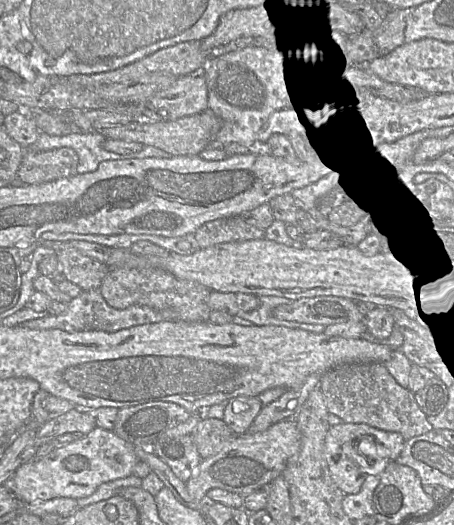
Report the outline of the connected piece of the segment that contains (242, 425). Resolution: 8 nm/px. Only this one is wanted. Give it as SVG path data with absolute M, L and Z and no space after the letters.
M238 396L226 403L224 422L236 434L245 434L263 407L258 396Z

